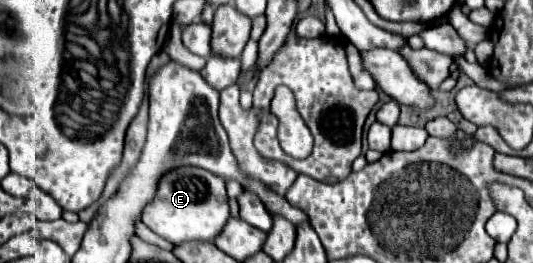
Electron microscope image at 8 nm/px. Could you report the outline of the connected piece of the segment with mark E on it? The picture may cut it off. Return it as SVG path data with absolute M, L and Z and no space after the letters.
M176 168L174 172L166 172L166 176L158 180L154 200L142 210L142 222L172 244L186 240L214 240L228 218L230 208L226 202L224 180L202 168Z

